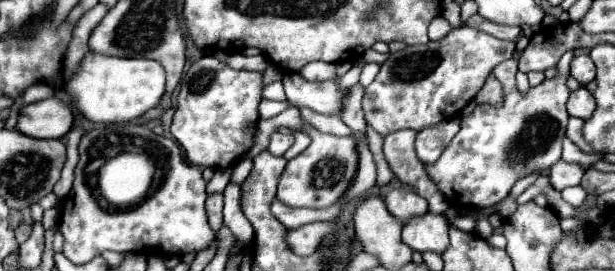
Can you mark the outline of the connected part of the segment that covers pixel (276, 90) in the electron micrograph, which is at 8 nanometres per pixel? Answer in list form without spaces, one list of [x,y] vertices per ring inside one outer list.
[[[275,81],[271,85],[267,85],[263,89],[263,99],[271,99],[271,101],[285,101],[285,91],[283,91],[283,83]]]

